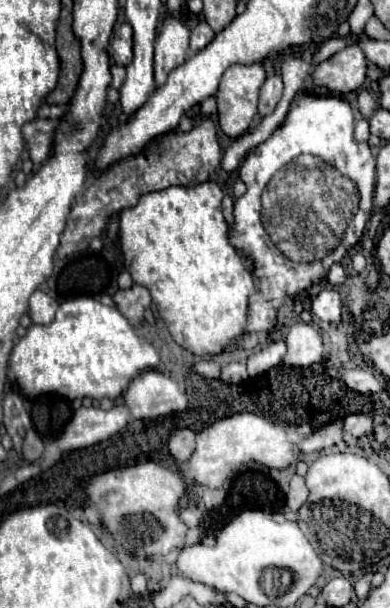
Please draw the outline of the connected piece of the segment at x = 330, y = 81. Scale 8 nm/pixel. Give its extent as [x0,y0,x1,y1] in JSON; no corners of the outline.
[313,45,367,95]

